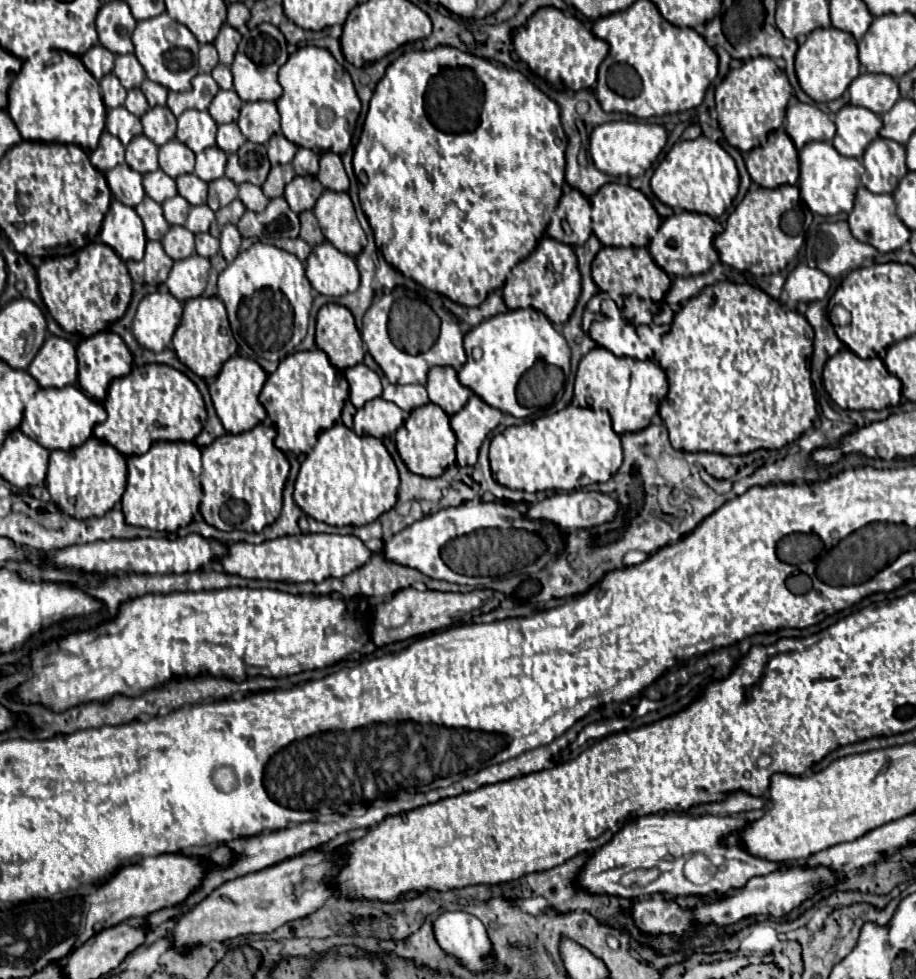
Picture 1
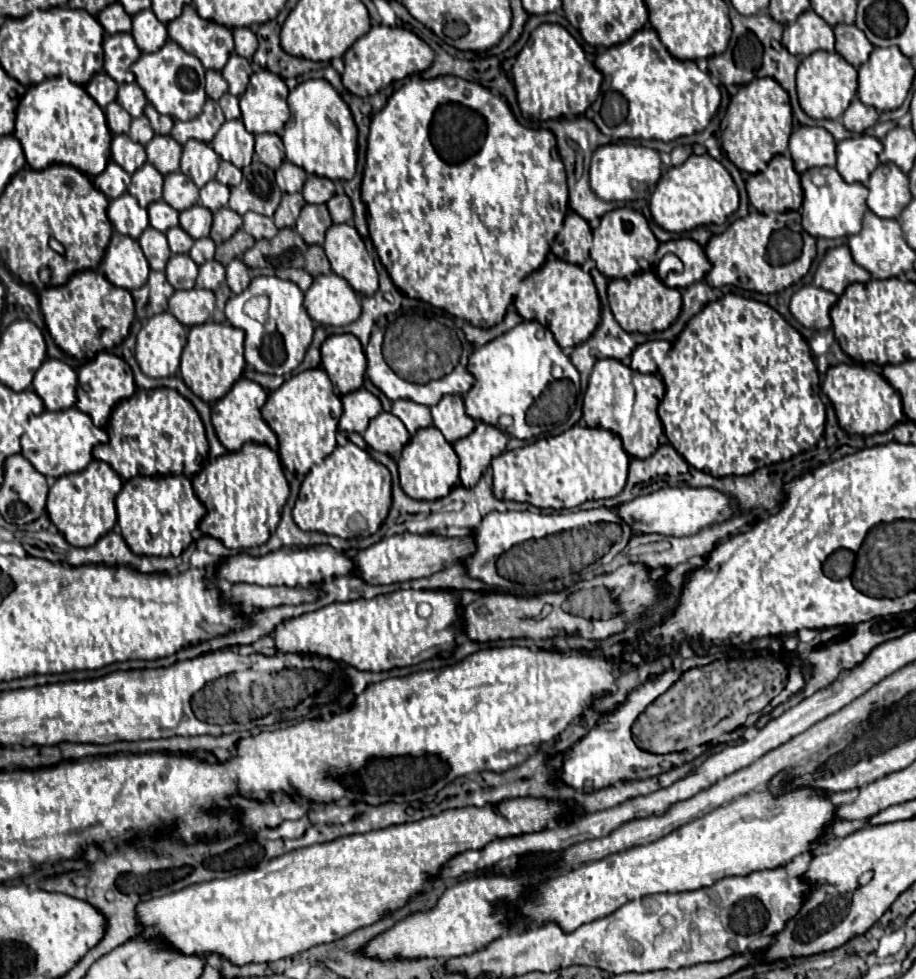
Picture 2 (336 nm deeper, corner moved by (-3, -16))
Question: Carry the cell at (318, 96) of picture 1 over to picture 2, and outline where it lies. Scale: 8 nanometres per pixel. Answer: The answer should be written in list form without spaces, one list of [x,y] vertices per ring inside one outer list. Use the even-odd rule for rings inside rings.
[[[306,80],[298,84],[290,96],[290,120],[282,130],[282,142],[286,148],[286,158],[304,168],[308,174],[316,174],[330,180],[352,180],[356,172],[356,124],[352,120],[350,108],[338,96],[326,80]]]

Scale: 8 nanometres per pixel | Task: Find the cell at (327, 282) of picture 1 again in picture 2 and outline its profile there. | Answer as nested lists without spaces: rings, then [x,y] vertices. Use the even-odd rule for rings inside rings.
[[[336,274],[316,276],[304,294],[304,308],[318,324],[346,326],[360,316],[360,296]]]

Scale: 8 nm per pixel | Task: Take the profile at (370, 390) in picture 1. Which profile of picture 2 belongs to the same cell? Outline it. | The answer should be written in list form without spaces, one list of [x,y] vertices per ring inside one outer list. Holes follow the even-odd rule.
[[[366,388],[342,396],[342,408],[344,412],[338,422],[338,428],[344,432],[360,432],[360,434],[366,430],[368,422],[382,412],[380,400]]]

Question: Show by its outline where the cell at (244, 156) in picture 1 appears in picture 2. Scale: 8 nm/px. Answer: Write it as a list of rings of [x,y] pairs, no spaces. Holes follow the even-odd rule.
[[[254,160],[244,170],[240,186],[230,190],[230,208],[244,216],[246,212],[258,212],[262,216],[274,216],[280,206],[282,192],[274,180],[274,170]]]

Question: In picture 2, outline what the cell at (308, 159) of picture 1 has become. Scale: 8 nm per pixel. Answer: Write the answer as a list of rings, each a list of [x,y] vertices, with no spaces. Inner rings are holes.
[[[308,176],[302,194],[308,204],[326,204],[336,194],[336,190],[332,180],[320,176]]]

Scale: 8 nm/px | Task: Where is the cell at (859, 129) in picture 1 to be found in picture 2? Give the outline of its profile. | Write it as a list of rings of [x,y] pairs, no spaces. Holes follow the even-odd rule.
[[[852,136],[836,146],[838,164],[836,170],[846,182],[868,184],[870,174],[878,166],[878,154],[882,152],[882,142],[874,136]]]

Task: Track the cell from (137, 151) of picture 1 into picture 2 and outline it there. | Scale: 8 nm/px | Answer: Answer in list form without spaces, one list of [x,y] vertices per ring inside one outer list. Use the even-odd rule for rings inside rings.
[[[146,162],[142,168],[138,168],[138,172],[132,174],[128,194],[132,194],[142,208],[146,208],[148,204],[162,200],[162,184],[164,176],[150,162]]]

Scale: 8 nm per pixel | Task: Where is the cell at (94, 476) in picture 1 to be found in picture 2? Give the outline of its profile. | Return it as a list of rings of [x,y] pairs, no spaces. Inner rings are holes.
[[[92,460],[84,472],[60,476],[48,492],[48,516],[72,546],[92,546],[116,524],[114,500],[122,488],[122,478],[100,460]]]

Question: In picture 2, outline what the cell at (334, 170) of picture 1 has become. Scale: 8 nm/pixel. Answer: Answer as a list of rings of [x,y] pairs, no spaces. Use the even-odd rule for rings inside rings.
[[[336,194],[332,200],[328,200],[328,210],[334,224],[350,224],[352,222],[352,204],[346,194]]]

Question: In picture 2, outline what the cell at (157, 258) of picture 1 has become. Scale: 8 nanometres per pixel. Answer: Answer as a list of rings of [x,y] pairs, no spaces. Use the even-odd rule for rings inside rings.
[[[150,272],[148,278],[148,288],[150,288],[150,314],[166,312],[168,310],[168,298],[174,294],[174,288],[168,284],[164,272]]]

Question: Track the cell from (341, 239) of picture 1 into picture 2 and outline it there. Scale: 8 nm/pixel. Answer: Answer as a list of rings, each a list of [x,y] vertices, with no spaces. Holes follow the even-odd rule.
[[[332,224],[326,232],[324,250],[334,274],[344,278],[354,292],[374,296],[378,290],[378,272],[352,224]]]

